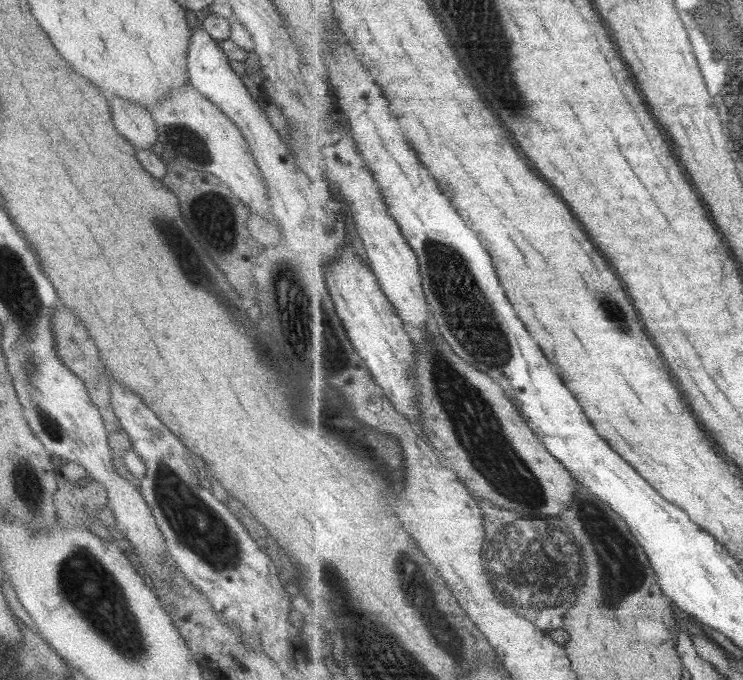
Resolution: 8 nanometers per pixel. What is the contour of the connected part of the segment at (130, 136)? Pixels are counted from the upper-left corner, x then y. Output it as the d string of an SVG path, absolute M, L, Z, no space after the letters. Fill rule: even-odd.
M113 98L109 106L111 106L111 118L115 124L115 130L125 140L129 140L135 150L156 148L157 131L147 110L143 110L139 106L131 106L119 98ZM153 142L155 142L155 146L151 146Z

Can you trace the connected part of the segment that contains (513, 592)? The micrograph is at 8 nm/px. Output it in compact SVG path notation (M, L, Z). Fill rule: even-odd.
M485 501L478 505L483 510L486 528L483 559L497 598L535 622L541 630L563 628L565 618L561 616L575 606L587 580L583 554L579 552L579 542L569 532L569 526L553 516L509 512Z

